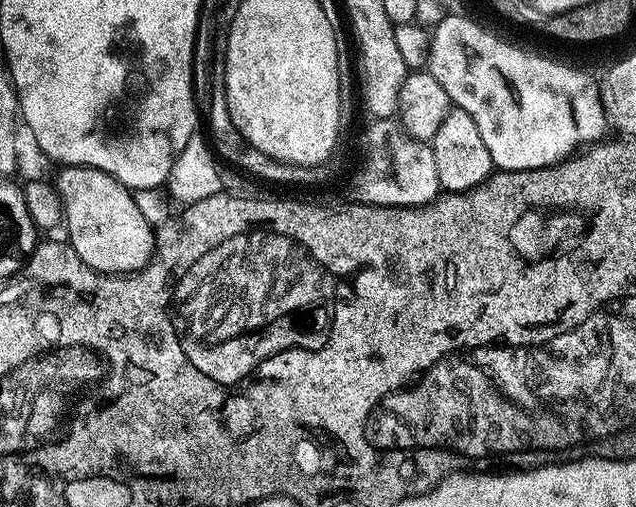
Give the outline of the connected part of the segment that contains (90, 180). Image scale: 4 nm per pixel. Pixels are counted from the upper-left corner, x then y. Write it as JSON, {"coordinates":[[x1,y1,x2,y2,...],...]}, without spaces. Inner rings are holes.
{"coordinates":[[67,165,61,166,59,170,56,179,54,178,54,186,62,204,62,223,65,228,68,226,66,239,76,250,78,257,82,257,82,261,86,261,86,265,90,265,95,271,127,273,144,267,152,255,154,227,143,219,133,192,107,171]]}

